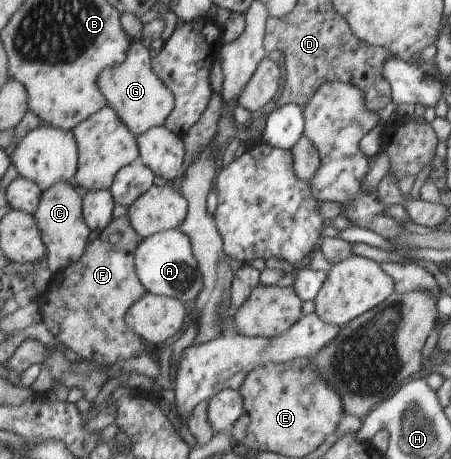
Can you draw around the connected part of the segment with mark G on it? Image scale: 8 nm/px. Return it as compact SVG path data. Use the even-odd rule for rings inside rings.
M137 40L129 49L124 63L111 68L103 68L99 72L97 87L107 105L118 114L126 128L135 136L163 125L165 118L173 110L173 96L152 72L148 49L141 44L140 40Z

